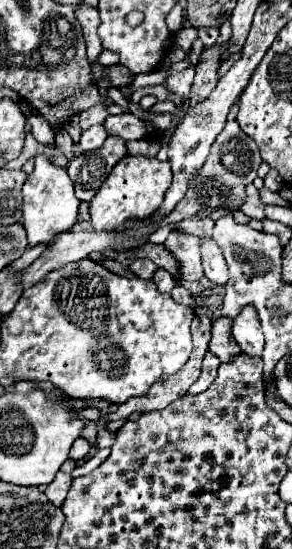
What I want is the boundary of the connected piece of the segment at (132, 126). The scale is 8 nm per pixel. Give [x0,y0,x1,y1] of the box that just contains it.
[104,114,146,140]

